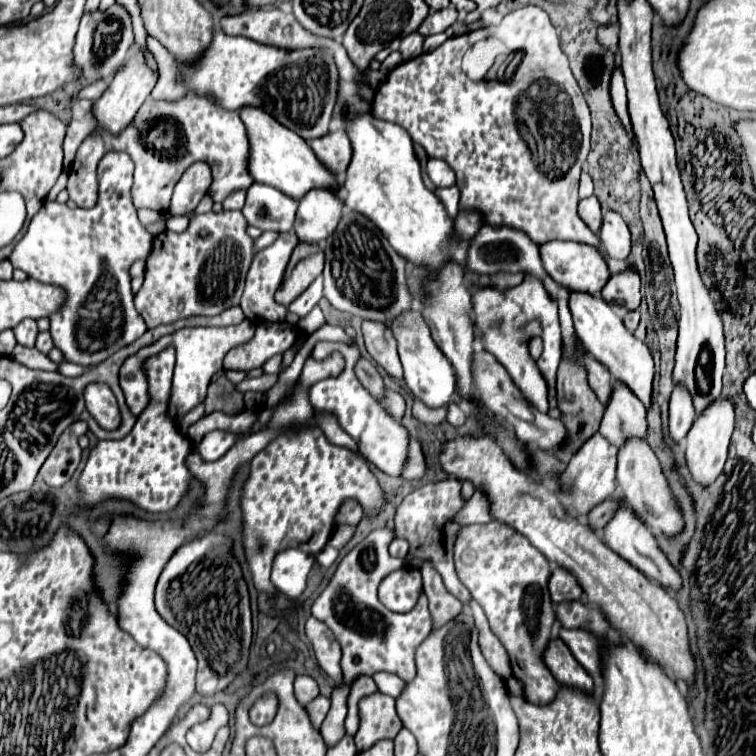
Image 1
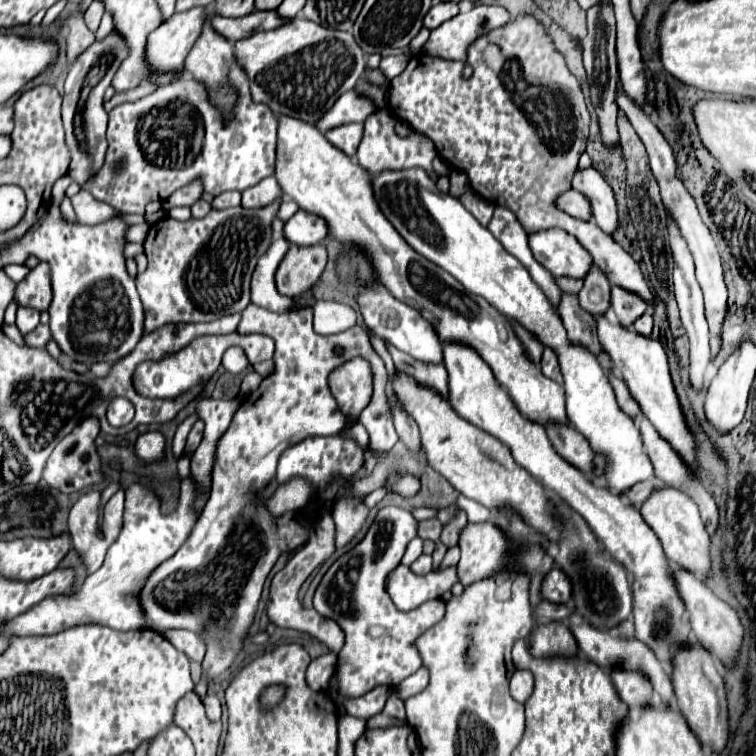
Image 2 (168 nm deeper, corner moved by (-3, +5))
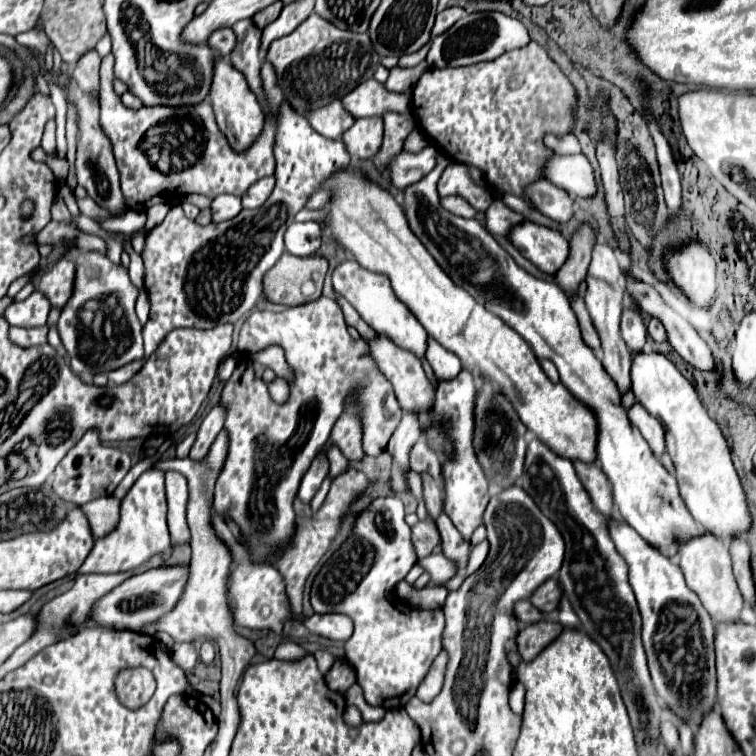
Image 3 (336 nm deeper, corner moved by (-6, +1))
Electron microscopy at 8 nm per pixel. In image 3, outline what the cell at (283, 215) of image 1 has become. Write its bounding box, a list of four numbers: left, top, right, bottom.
[243,178,275,208]

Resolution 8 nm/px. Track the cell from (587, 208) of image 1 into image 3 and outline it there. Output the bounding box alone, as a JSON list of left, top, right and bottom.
[527,180,573,224]

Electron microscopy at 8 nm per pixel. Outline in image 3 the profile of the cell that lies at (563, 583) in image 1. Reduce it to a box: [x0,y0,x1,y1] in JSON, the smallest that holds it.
[529,576,561,614]

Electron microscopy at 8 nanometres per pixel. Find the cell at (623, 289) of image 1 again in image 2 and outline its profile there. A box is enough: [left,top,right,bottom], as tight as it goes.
[612,286,646,328]

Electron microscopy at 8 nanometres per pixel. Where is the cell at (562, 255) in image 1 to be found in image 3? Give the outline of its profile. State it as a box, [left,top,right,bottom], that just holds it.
[509,220,569,274]

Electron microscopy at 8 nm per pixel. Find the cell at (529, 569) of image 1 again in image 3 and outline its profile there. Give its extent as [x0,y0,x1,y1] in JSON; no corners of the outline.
[467,540,489,574]

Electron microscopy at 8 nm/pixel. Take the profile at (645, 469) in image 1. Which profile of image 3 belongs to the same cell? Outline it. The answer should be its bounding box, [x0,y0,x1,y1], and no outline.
[677,530,743,622]

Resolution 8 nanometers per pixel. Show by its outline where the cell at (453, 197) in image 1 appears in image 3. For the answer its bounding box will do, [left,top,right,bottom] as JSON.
[437,168,493,210]

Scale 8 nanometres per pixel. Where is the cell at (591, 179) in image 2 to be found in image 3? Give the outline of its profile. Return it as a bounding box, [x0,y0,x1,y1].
[545,154,597,198]

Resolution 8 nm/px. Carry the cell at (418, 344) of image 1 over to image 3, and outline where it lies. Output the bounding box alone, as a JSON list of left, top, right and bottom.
[333,260,427,358]

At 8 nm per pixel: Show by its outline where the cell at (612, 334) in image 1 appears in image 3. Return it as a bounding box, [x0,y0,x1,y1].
[631,352,751,538]

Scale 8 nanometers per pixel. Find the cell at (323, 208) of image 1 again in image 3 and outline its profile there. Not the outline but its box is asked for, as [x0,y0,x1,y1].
[285,222,321,256]

